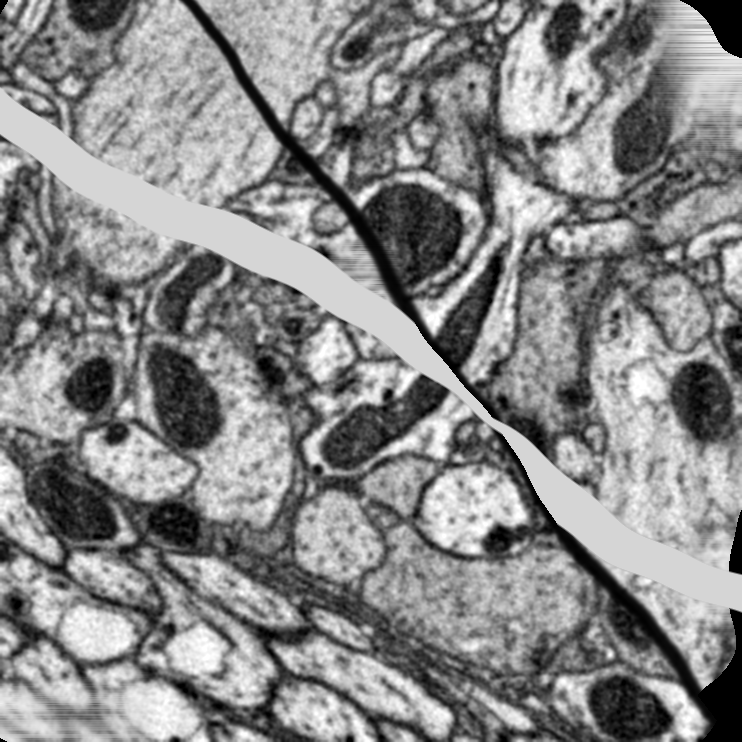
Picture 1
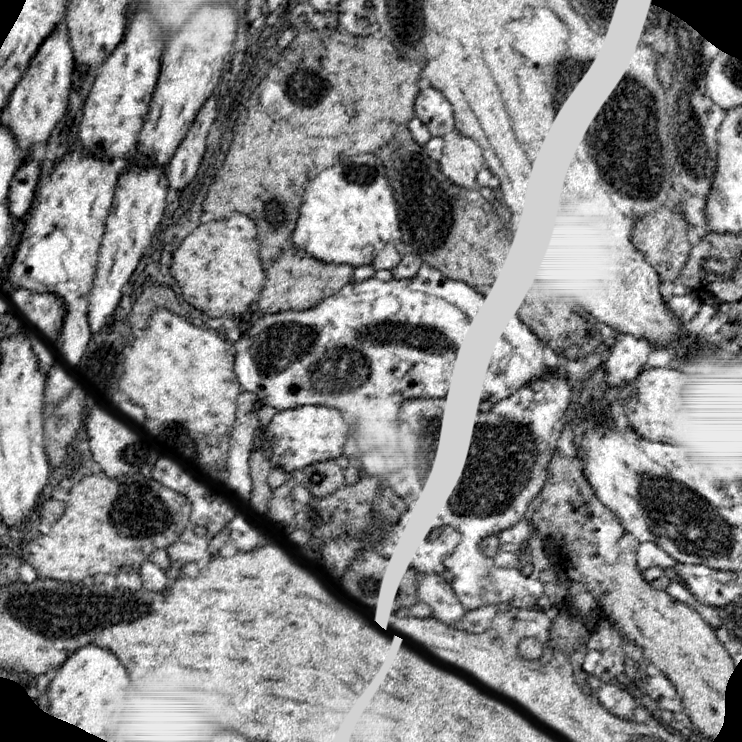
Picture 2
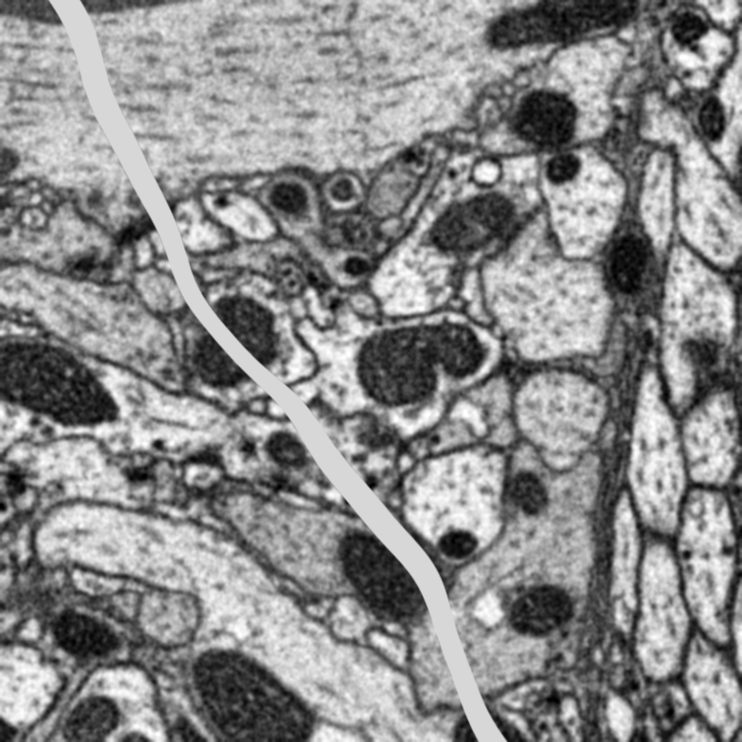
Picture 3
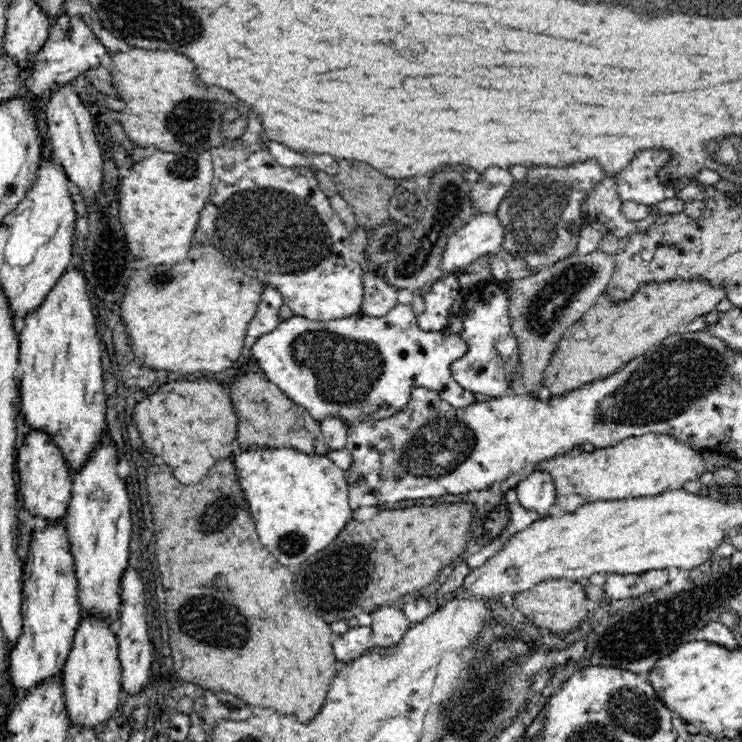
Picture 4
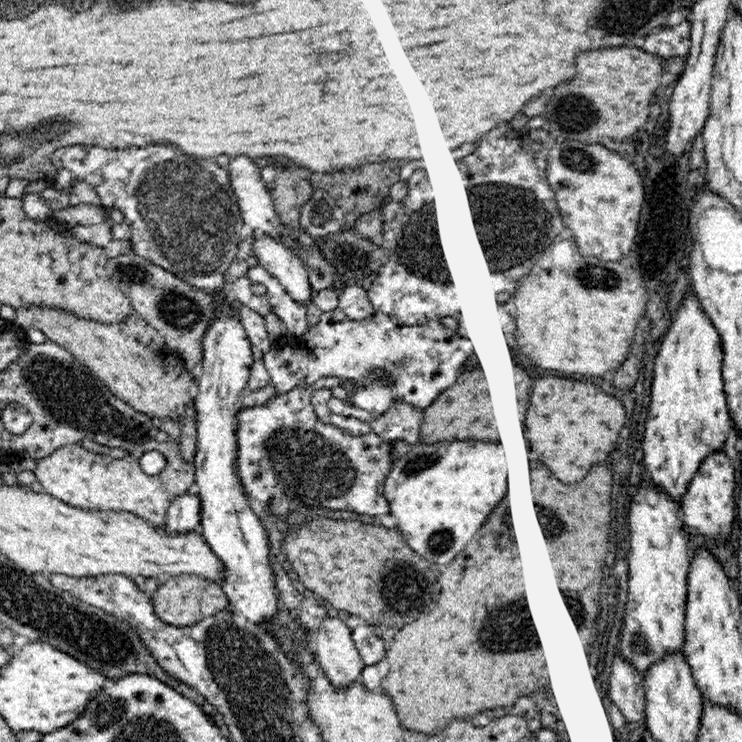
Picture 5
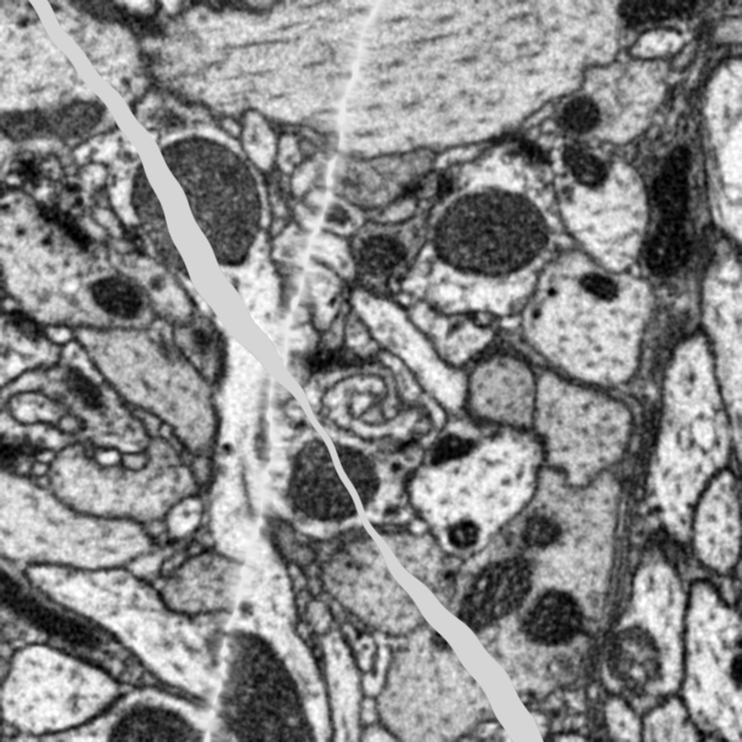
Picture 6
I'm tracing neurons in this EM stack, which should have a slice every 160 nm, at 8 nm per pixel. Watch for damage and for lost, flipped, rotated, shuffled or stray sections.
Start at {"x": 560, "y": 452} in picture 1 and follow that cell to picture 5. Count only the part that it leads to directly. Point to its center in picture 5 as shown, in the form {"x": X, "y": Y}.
{"x": 335, "y": 652}

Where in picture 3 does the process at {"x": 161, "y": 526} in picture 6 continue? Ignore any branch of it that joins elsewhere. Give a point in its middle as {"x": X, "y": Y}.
{"x": 81, "y": 469}

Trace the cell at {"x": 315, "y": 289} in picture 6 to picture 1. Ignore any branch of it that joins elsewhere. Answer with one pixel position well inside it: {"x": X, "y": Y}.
{"x": 307, "y": 115}

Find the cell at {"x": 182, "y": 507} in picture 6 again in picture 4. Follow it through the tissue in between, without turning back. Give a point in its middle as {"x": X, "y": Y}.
{"x": 537, "y": 493}

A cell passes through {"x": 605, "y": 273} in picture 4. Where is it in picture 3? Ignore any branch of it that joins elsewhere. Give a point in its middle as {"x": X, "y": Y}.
{"x": 159, "y": 293}

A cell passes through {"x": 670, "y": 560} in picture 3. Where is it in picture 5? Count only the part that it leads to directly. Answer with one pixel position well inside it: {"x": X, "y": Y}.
{"x": 673, "y": 705}

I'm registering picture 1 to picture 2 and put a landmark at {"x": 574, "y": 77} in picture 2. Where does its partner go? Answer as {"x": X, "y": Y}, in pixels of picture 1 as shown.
{"x": 721, "y": 470}

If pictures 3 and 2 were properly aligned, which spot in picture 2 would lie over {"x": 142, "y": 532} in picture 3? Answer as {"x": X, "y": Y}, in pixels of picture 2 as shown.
{"x": 641, "y": 328}

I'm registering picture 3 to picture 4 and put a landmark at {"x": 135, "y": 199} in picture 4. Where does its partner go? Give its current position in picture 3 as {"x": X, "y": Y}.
{"x": 618, "y": 192}

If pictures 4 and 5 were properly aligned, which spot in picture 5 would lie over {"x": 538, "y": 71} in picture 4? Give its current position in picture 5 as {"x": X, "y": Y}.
{"x": 196, "y": 73}

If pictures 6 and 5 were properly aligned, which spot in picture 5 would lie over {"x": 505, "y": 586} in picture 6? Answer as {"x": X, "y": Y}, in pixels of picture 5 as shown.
{"x": 482, "y": 591}

